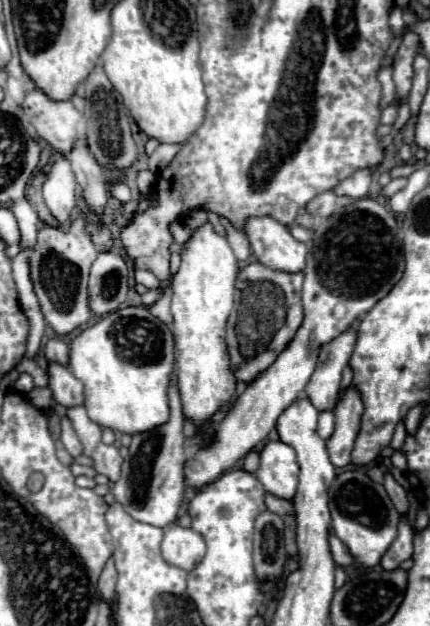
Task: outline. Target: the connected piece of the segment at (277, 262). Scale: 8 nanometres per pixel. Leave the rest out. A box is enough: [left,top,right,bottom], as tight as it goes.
[245,217,307,271]

